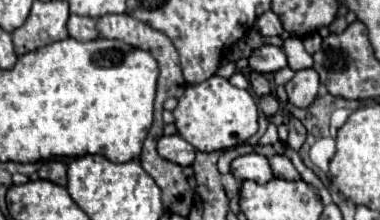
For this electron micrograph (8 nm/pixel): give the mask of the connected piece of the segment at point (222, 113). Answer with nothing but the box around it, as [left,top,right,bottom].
[173,75,259,151]

